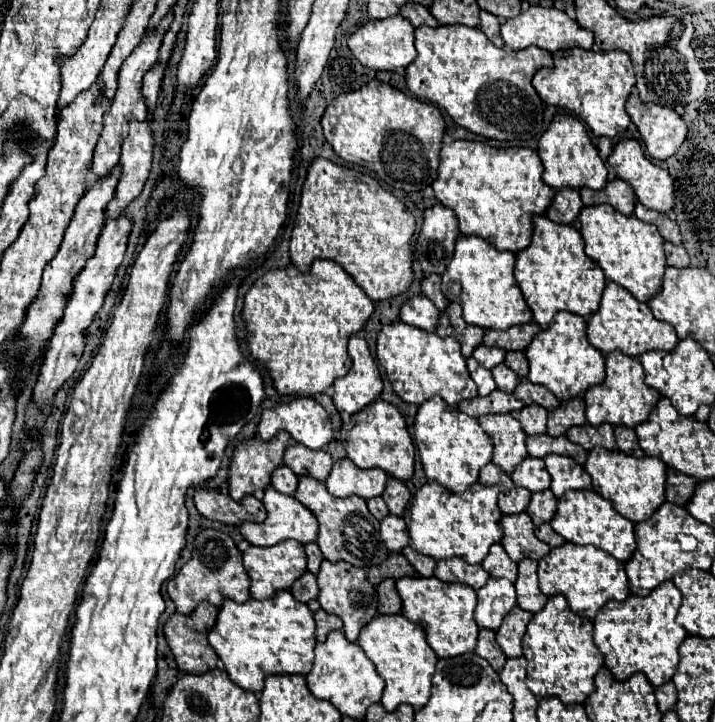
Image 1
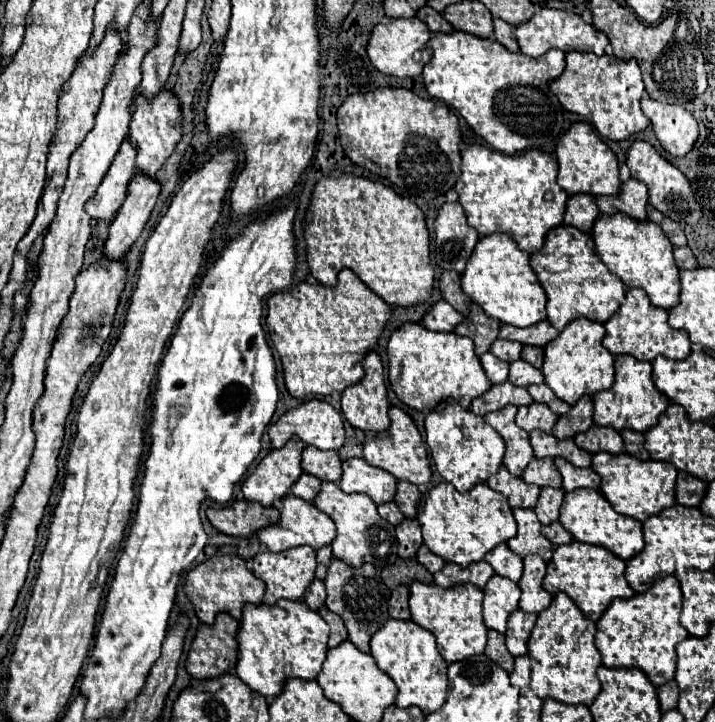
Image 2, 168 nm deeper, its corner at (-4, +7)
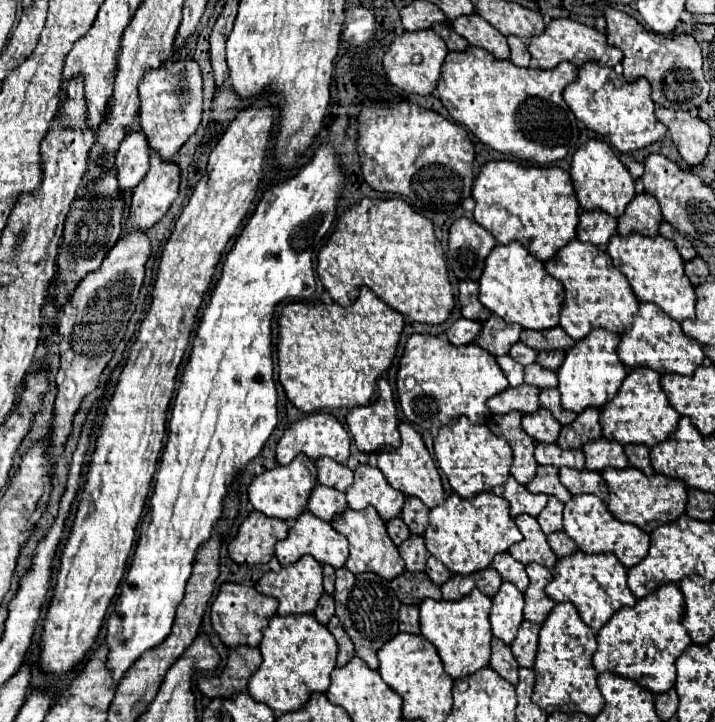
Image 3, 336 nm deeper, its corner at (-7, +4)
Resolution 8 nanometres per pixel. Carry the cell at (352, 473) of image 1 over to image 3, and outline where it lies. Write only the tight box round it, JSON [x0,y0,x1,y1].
[345,466,405,522]

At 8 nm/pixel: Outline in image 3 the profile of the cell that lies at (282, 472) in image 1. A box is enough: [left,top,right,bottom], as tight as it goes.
[307,484,347,522]

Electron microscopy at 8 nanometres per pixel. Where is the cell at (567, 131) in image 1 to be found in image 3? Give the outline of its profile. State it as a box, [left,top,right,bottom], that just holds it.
[571,140,635,218]

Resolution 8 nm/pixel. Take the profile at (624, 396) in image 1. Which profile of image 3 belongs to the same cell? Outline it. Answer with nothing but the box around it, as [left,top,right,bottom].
[601,368,681,446]

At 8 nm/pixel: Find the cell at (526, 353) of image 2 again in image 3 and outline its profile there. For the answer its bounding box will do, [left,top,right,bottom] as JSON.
[537,350,565,372]

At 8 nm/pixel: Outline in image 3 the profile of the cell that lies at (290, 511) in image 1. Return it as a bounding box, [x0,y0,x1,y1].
[275,512,349,570]

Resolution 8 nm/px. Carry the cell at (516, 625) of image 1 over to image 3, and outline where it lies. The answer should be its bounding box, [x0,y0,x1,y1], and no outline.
[511,620,539,668]

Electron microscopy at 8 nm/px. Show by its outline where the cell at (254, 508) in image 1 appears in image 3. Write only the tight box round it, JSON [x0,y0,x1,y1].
[229,512,287,564]

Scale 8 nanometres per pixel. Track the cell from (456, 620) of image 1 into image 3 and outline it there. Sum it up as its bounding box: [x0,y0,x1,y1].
[421,588,491,680]

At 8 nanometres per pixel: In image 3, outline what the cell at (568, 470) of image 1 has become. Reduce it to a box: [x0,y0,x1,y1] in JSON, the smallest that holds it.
[561,468,609,502]

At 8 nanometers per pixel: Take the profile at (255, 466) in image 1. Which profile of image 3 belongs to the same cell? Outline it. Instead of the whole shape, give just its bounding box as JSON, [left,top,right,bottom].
[249,454,317,520]

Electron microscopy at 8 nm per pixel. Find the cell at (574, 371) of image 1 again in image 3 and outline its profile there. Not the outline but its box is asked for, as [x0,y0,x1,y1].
[559,330,629,412]

